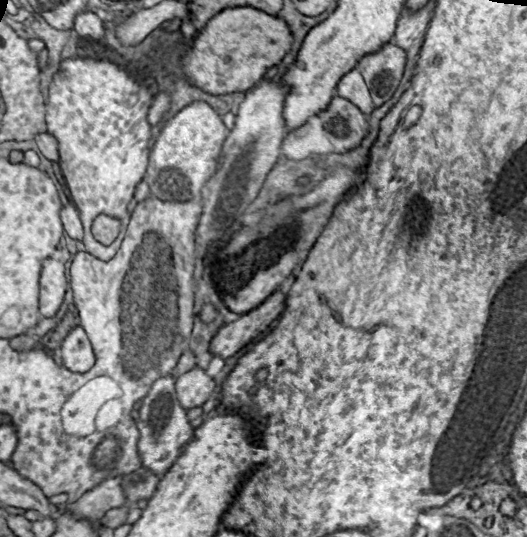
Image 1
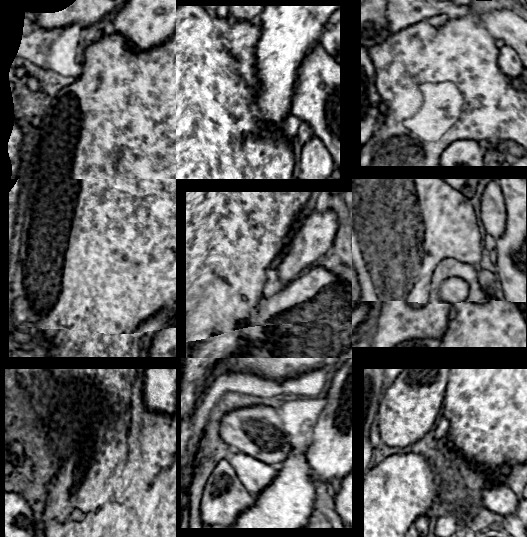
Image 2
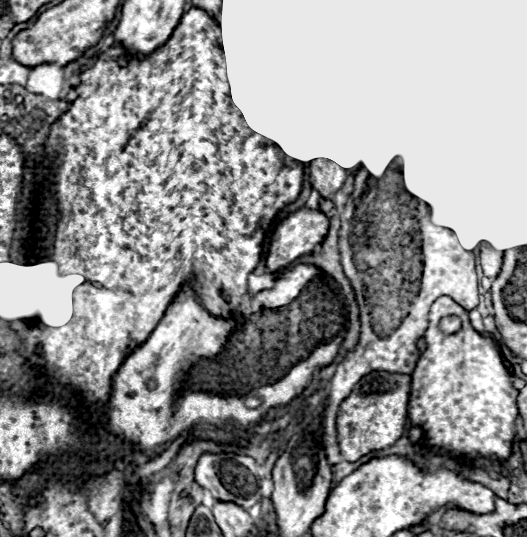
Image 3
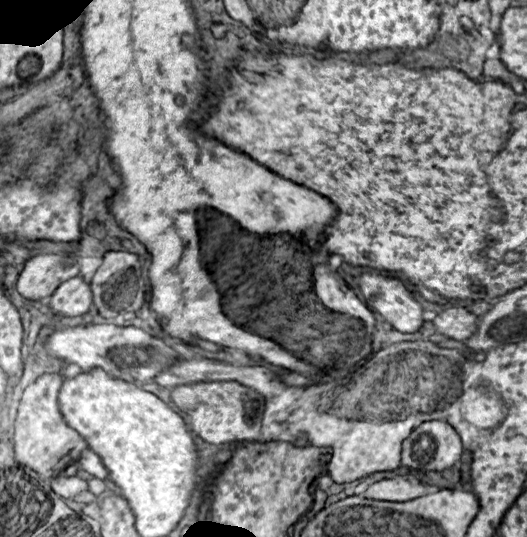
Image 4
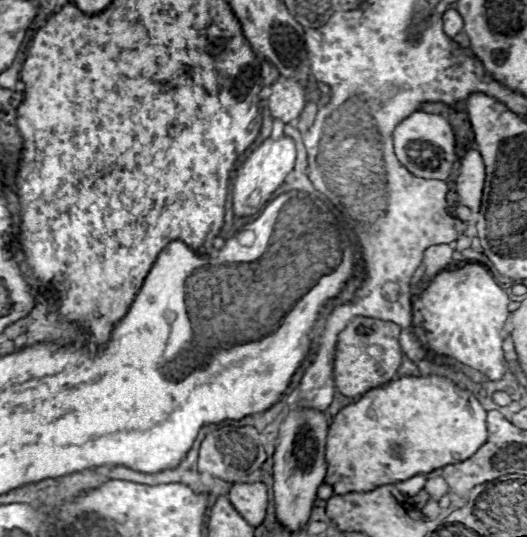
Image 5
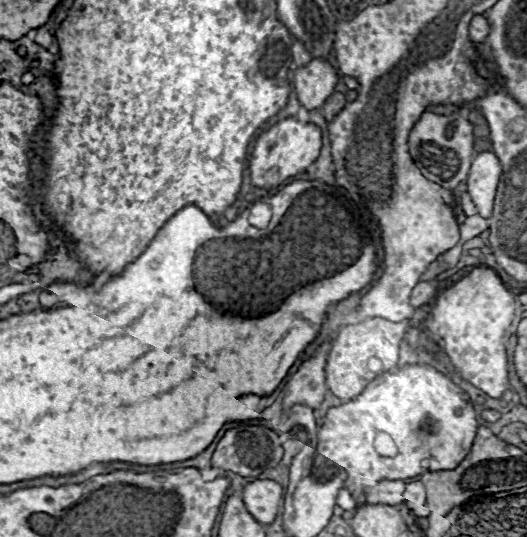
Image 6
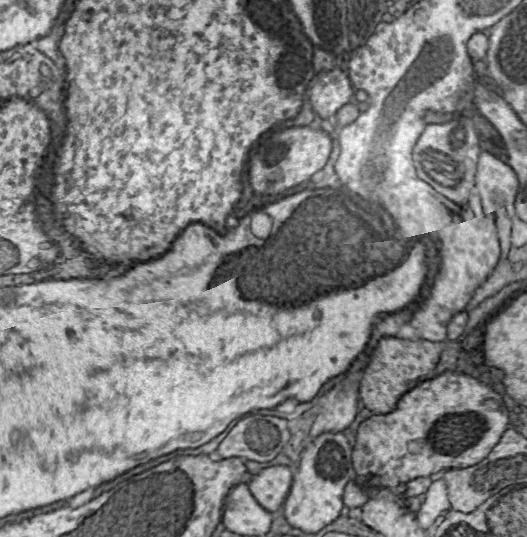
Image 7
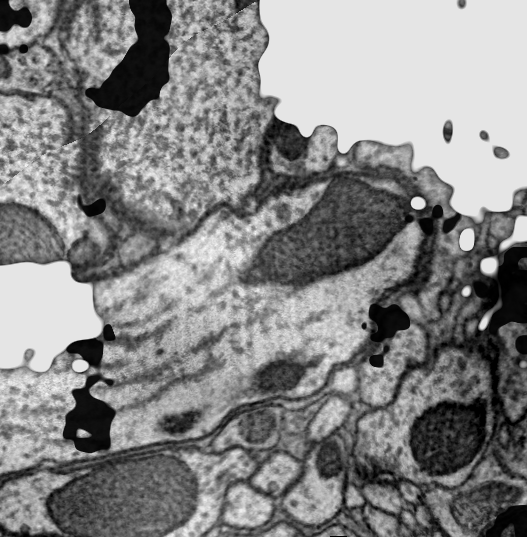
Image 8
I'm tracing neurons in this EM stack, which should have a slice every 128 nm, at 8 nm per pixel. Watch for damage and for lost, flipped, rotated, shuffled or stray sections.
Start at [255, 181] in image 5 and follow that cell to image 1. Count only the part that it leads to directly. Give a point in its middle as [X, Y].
[226, 342]

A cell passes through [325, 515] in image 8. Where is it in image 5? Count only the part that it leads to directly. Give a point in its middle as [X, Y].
[299, 466]

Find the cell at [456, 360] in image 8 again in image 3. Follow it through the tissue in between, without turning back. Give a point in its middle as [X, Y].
[365, 510]

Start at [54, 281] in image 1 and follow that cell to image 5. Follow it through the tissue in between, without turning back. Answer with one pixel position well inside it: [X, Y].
[471, 183]

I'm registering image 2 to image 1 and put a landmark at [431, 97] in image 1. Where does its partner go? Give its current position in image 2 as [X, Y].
[168, 504]

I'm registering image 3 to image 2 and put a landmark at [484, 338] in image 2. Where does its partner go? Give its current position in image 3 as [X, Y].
[450, 371]

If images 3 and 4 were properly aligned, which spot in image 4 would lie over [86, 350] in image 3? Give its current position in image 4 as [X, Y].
[232, 107]

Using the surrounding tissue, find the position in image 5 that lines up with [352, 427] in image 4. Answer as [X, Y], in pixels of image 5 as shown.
[396, 223]

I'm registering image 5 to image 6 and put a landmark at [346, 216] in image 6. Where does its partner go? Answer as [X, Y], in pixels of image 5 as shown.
[334, 216]

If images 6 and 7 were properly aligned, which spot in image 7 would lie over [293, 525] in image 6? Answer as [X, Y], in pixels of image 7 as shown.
[298, 514]

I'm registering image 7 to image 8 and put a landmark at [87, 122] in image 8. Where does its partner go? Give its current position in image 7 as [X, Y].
[78, 131]

